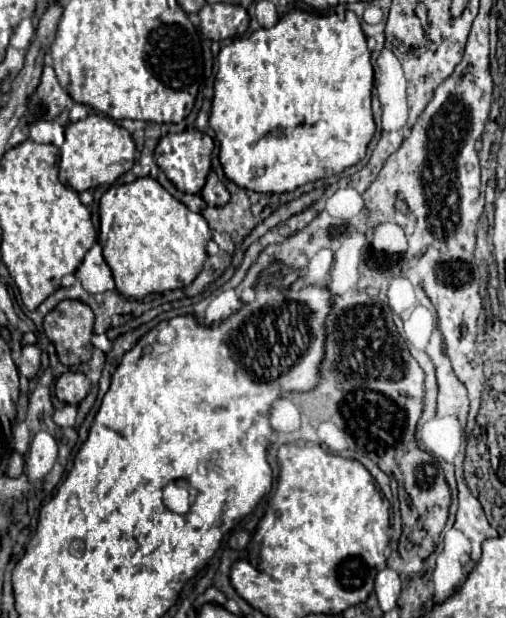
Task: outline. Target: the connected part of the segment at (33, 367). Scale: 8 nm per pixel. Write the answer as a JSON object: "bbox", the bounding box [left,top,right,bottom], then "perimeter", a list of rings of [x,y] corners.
{"bbox":[18,345,40,379],"perimeter":[[[26,345],[18,359],[18,371],[32,379],[40,369],[40,349],[36,345]]]}

